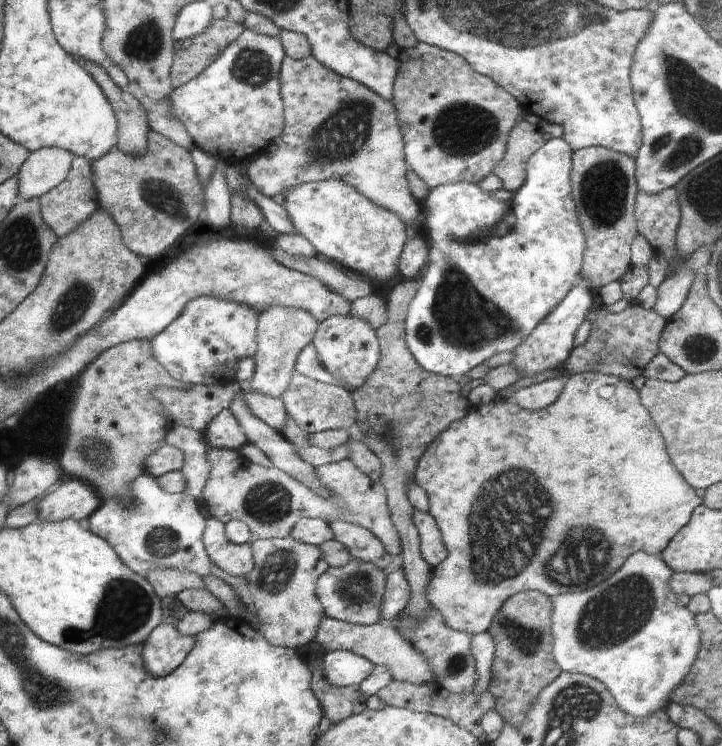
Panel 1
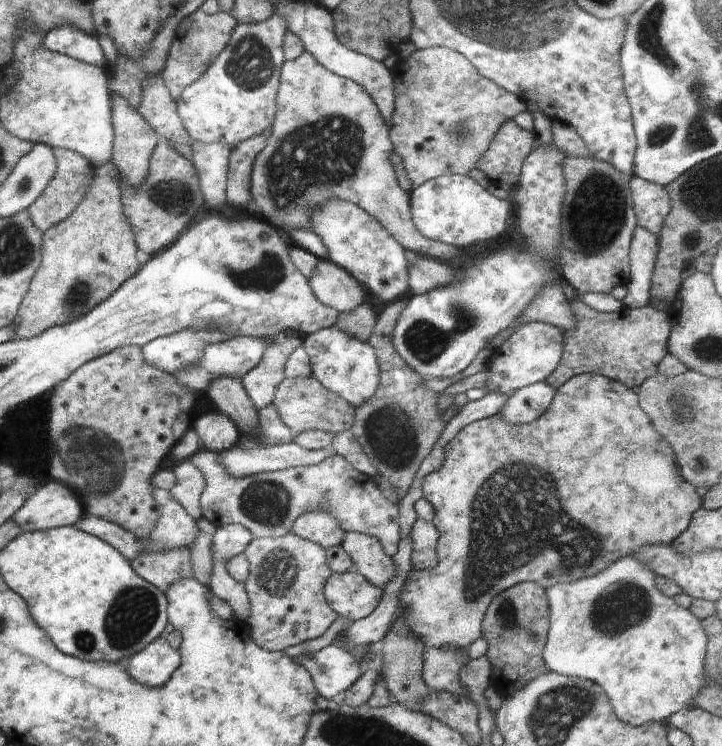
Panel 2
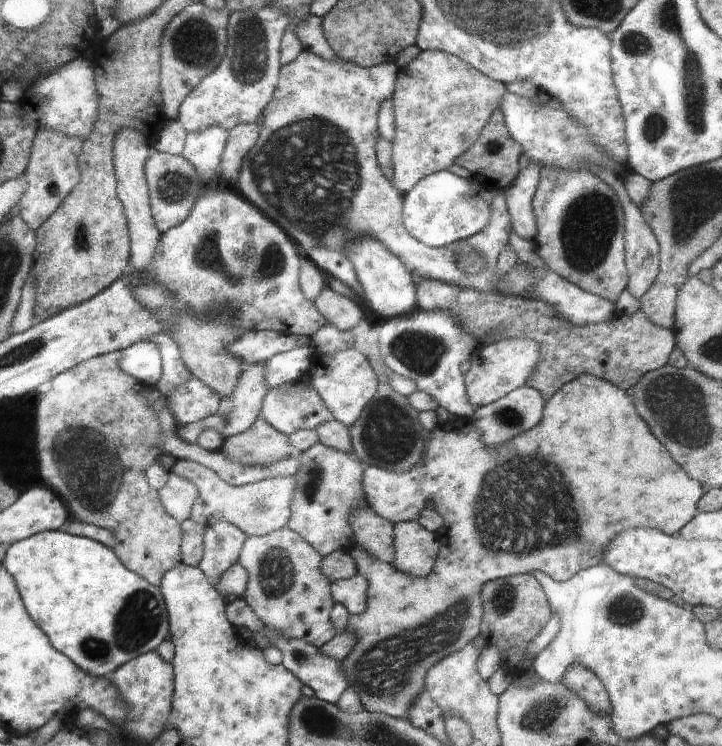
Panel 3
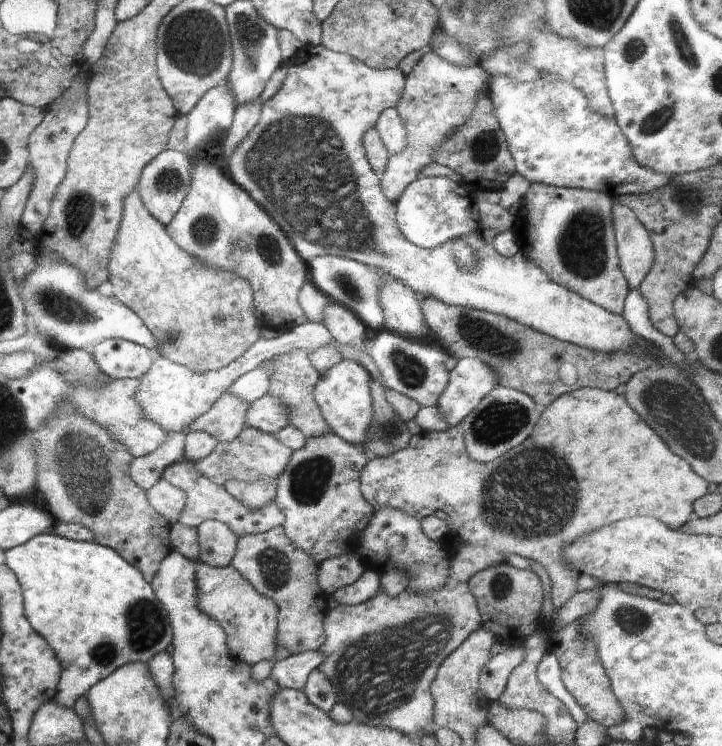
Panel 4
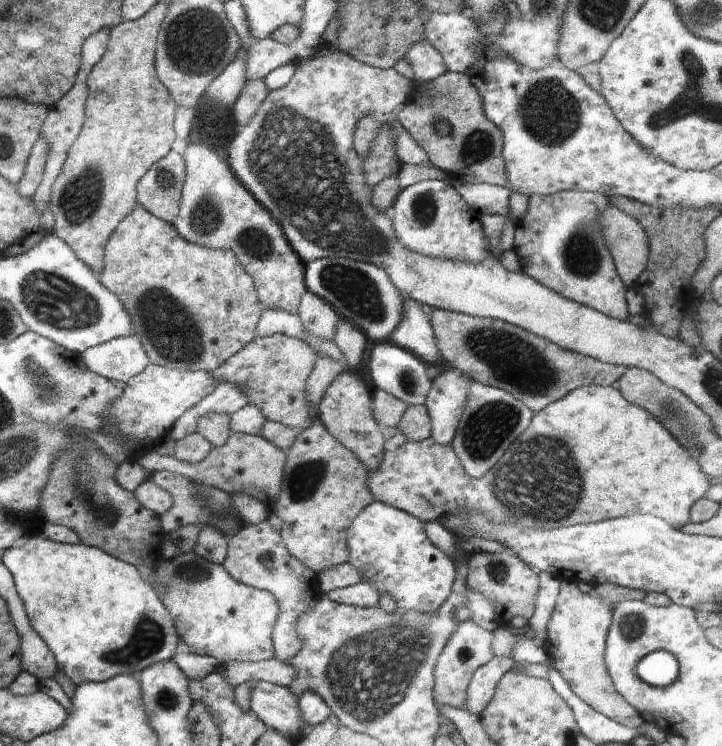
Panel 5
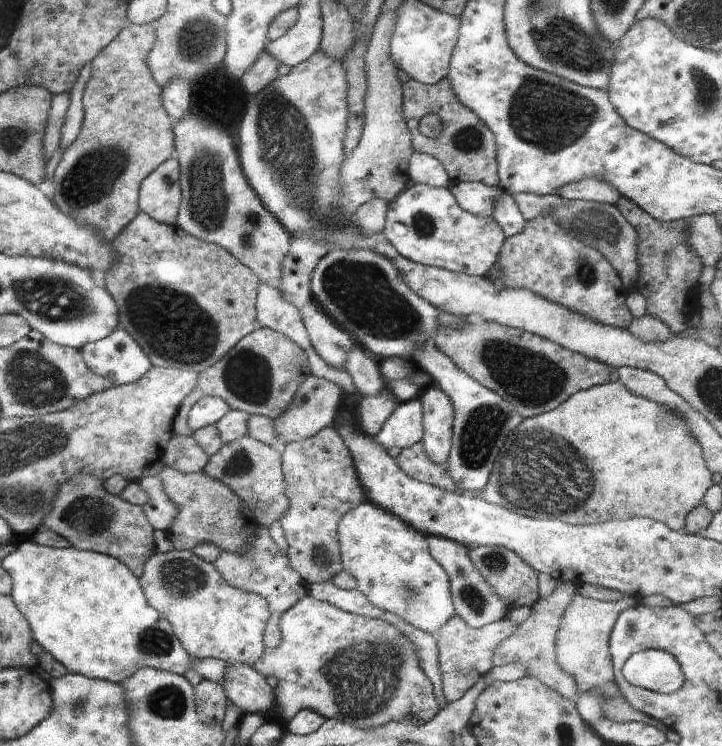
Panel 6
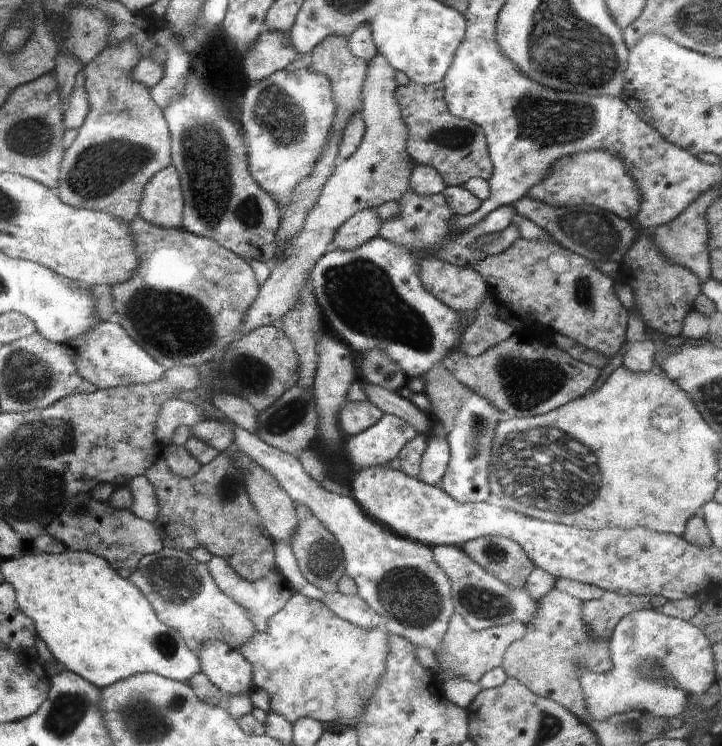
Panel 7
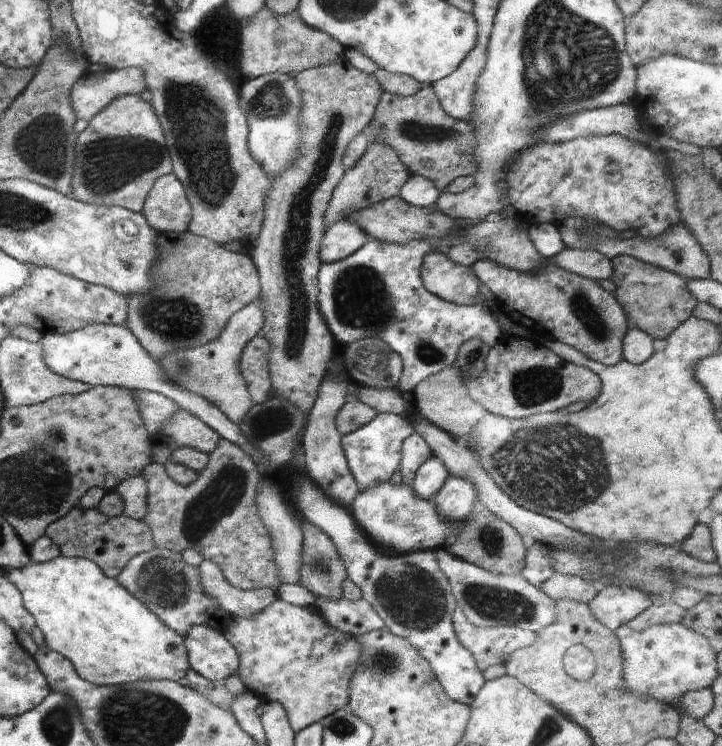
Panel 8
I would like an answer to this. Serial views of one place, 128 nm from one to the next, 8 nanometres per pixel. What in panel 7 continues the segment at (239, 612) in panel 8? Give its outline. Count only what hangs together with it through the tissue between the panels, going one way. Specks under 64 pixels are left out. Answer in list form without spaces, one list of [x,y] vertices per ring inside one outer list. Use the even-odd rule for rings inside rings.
[[[213,555],[207,562],[206,566],[209,568],[216,586],[218,586],[224,594],[227,594],[230,598],[233,598],[236,602],[245,606],[253,614],[253,621],[258,633],[269,631],[270,617],[274,616],[279,610],[282,610],[289,598],[295,593],[293,586],[288,584],[285,576],[278,570],[278,568],[269,570],[258,580],[249,581],[242,575],[239,575],[230,566],[230,563],[226,562],[225,558]]]

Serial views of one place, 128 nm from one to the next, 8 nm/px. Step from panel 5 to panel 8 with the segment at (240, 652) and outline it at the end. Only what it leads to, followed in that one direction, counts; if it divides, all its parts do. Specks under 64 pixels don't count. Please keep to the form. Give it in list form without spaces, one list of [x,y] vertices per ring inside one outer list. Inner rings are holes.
[[[154,547],[131,558],[116,580],[126,587],[144,606],[147,606],[164,624],[186,636],[193,626],[206,625],[222,634],[232,620],[226,610],[202,586],[198,567],[188,564],[175,550]]]

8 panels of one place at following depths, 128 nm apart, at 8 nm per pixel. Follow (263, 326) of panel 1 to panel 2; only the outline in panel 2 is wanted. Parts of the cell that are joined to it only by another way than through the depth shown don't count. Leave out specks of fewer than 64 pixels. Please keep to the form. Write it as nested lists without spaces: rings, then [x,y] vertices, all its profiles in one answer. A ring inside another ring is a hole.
[[[289,328],[263,336],[267,336],[269,343],[260,362],[241,378],[257,412],[273,402],[276,387],[286,378],[285,366],[289,355],[302,347],[306,338],[306,334],[298,334]]]

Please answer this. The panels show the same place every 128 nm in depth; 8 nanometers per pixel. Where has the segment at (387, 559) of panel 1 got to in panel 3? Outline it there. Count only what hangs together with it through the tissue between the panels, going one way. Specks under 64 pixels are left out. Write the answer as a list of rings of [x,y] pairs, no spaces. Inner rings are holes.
[[[586,373],[578,375],[574,380],[560,387],[547,400],[542,420],[533,429],[524,431],[504,445],[485,445],[481,441],[479,430],[475,429],[470,417],[455,416],[449,422],[438,423],[430,432],[423,433],[423,454],[421,460],[411,471],[400,472],[378,468],[374,465],[365,466],[363,470],[363,492],[368,506],[374,509],[374,512],[382,518],[392,521],[394,524],[400,521],[416,521],[419,512],[430,505],[431,502],[434,502],[435,511],[440,514],[443,520],[439,533],[441,547],[437,552],[433,570],[426,576],[413,577],[411,574],[400,572],[394,565],[381,561],[357,545],[349,552],[355,560],[357,573],[368,581],[369,587],[365,612],[361,615],[350,615],[348,618],[349,623],[346,629],[354,629],[359,636],[359,641],[347,658],[342,660],[345,675],[349,680],[349,687],[354,687],[357,690],[364,709],[391,717],[404,718],[406,718],[406,711],[412,704],[414,697],[426,687],[425,676],[427,670],[445,656],[464,648],[468,643],[472,643],[480,634],[483,615],[481,592],[488,581],[506,578],[512,576],[512,574],[530,575],[536,570],[543,572],[555,581],[567,581],[578,571],[602,564],[604,550],[608,548],[608,544],[622,530],[628,530],[628,528],[656,528],[656,530],[660,530],[668,536],[678,534],[679,530],[697,515],[697,502],[704,494],[702,485],[699,482],[694,482],[692,478],[688,478],[688,474],[682,470],[682,466],[678,466],[672,460],[672,456],[668,454],[668,450],[652,436],[646,422],[638,416],[630,395],[611,382]]]

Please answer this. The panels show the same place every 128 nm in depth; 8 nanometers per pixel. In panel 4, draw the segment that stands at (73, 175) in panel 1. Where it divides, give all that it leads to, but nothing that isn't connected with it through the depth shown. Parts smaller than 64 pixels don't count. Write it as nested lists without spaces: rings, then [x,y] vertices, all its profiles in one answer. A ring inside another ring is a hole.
[[[84,76],[81,82],[74,84],[58,102],[54,102],[45,110],[42,122],[30,133],[27,149],[29,152],[29,166],[33,171],[33,183],[28,195],[19,224],[33,237],[41,234],[42,227],[49,210],[54,193],[58,185],[64,180],[67,171],[67,158],[73,147],[74,139],[84,130],[88,122],[89,107],[87,104],[87,86],[84,84]],[[74,97],[75,102],[70,103],[69,98]]]

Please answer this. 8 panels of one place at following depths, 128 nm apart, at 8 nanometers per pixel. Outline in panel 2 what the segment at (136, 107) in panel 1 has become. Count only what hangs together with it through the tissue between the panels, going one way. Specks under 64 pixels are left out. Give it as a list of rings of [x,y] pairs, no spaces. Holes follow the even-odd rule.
[[[111,95],[111,113],[113,116],[113,129],[115,130],[113,159],[111,162],[120,172],[120,178],[126,182],[127,192],[130,192],[148,174],[149,160],[154,147],[164,138],[162,135],[156,134],[137,109],[131,107],[127,100],[120,95]]]

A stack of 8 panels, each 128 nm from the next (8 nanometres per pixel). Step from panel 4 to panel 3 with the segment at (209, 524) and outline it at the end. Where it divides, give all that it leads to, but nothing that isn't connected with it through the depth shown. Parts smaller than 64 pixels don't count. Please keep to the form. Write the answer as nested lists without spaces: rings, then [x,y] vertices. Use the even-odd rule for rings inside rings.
[[[218,521],[205,530],[199,567],[214,587],[217,580],[239,559],[247,535],[237,526]]]

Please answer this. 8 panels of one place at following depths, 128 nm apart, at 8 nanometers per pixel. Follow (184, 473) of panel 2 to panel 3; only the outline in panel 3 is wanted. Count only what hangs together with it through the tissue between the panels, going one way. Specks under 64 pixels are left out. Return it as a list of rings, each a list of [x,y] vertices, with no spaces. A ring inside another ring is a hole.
[[[170,472],[166,486],[158,492],[166,512],[172,518],[179,523],[189,518],[194,501],[198,498],[197,488],[192,481]]]

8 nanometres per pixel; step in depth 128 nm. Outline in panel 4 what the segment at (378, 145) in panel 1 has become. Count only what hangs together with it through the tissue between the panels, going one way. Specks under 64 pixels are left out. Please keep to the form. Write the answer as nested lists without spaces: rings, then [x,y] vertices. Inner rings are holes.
[[[324,45],[310,50],[314,52],[305,60],[287,66],[278,92],[261,104],[260,122],[224,164],[228,175],[271,216],[306,263],[320,255],[338,255],[397,278],[425,298],[502,315],[562,342],[606,354],[625,353],[635,347],[634,342],[640,338],[631,331],[622,315],[615,315],[552,282],[542,269],[522,254],[510,258],[498,254],[493,245],[493,238],[497,235],[495,230],[482,226],[475,230],[476,250],[461,238],[446,241],[434,249],[412,244],[398,228],[396,205],[386,198],[381,178],[370,166],[363,145],[366,131],[375,127],[382,111],[398,102],[405,74],[398,67],[373,69],[349,54],[332,52]]]

